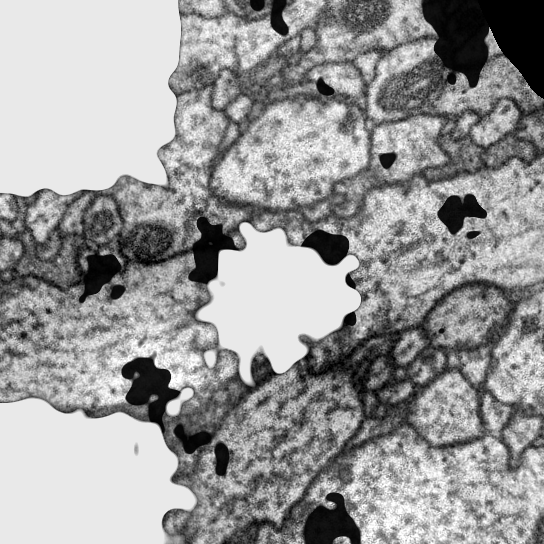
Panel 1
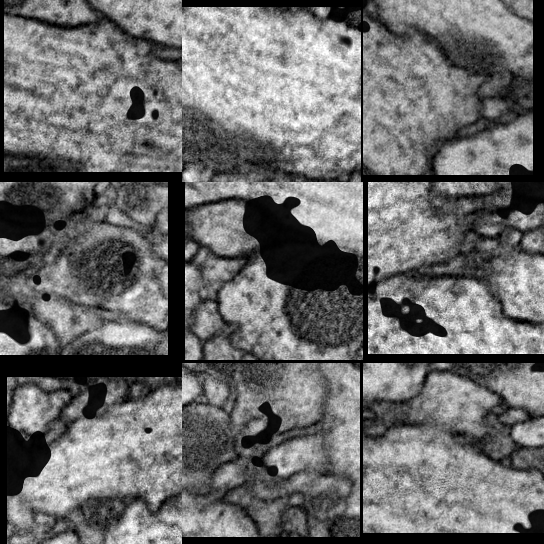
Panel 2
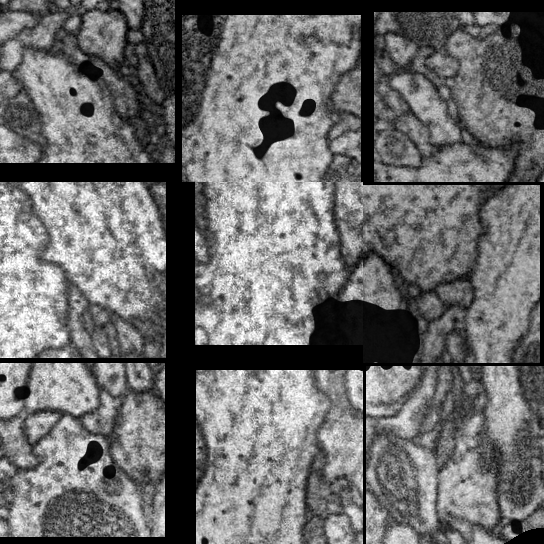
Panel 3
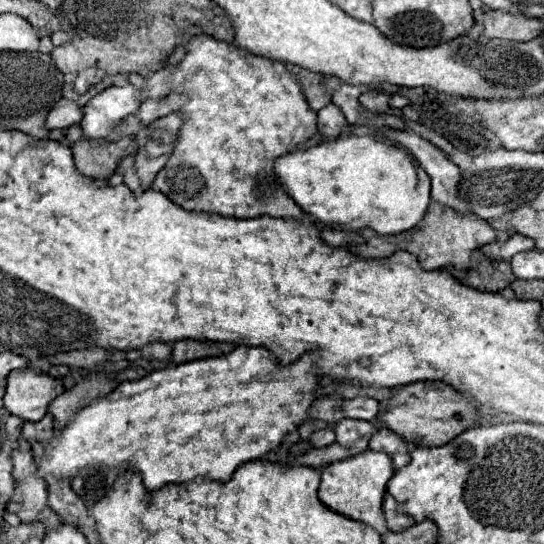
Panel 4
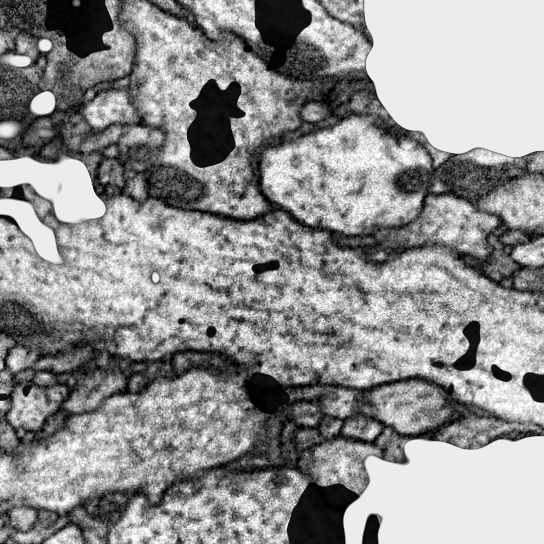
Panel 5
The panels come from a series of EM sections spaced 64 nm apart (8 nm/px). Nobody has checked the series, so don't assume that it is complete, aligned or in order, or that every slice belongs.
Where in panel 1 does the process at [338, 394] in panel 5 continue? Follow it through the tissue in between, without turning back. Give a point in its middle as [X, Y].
[410, 345]

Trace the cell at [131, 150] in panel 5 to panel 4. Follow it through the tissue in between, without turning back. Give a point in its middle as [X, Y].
[164, 135]

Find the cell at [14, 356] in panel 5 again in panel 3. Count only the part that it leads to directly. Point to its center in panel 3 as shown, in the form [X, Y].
[132, 7]

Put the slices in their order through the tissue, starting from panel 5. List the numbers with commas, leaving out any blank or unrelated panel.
5, 2, 1, 3, 4

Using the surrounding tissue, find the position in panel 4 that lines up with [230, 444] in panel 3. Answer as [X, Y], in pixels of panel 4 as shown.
[425, 356]

